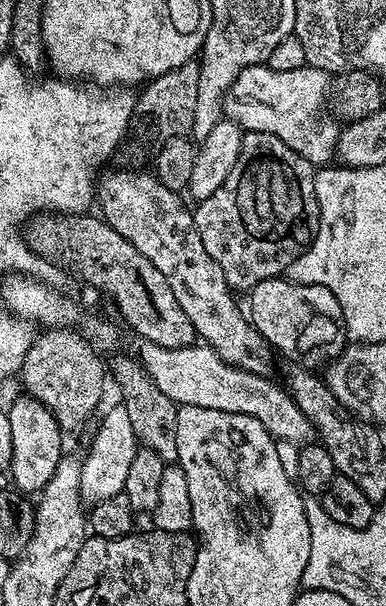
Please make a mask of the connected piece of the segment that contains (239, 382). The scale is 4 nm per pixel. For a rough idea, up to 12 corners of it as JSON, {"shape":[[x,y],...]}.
{"shape":[[194,342],[141,343],[139,363],[177,406],[258,418],[277,441],[314,429],[268,376]]}

